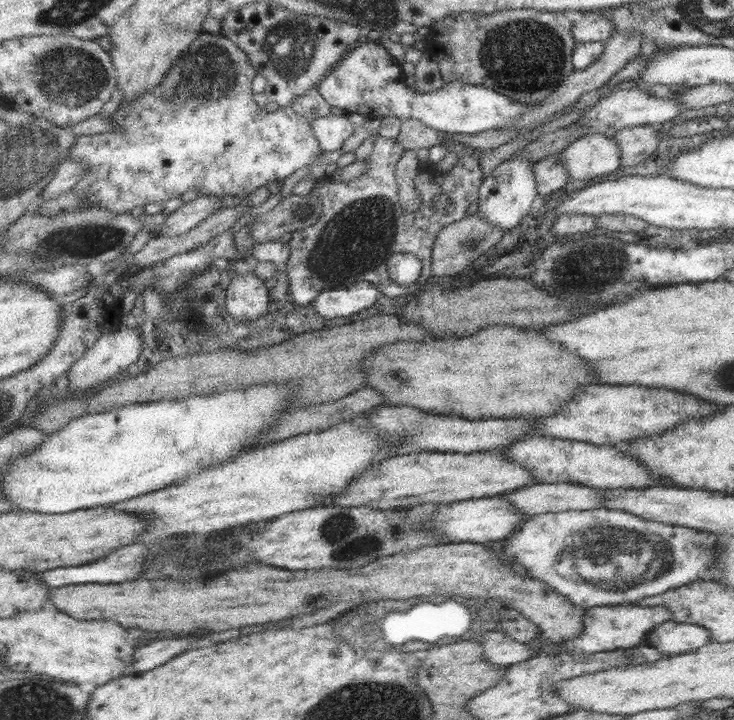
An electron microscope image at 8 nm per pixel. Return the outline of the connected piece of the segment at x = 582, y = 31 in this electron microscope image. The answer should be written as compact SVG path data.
M586 11L575 16L571 34L575 43L607 41L613 35L613 24L605 14Z

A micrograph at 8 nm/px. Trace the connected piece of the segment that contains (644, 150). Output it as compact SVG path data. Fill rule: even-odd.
M636 126L619 130L613 137L619 148L620 166L636 166L658 148L659 126Z

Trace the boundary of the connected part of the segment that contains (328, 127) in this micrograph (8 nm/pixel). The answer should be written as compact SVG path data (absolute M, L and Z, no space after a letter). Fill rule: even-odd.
M330 114L319 117L312 123L313 129L322 143L323 150L328 152L340 150L344 146L344 142L350 136L354 136L357 128L348 117L348 114L343 116Z

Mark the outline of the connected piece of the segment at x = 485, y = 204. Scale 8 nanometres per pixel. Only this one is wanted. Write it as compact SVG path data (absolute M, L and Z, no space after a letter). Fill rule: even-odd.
M514 156L503 162L491 177L485 180L480 194L479 212L492 225L502 231L516 228L528 214L536 196L539 195L539 182L536 182L535 162L528 161L527 156Z

